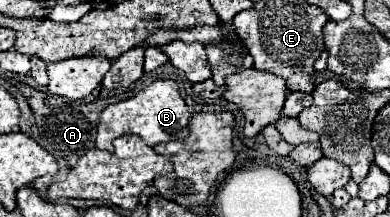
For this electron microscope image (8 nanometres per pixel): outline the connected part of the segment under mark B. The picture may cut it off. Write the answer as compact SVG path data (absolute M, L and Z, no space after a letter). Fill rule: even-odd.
M154 80L148 88L140 90L136 96L110 104L102 110L98 122L96 148L112 152L112 140L122 134L138 134L148 146L184 138L190 132L190 110L178 92L178 84L174 80Z

